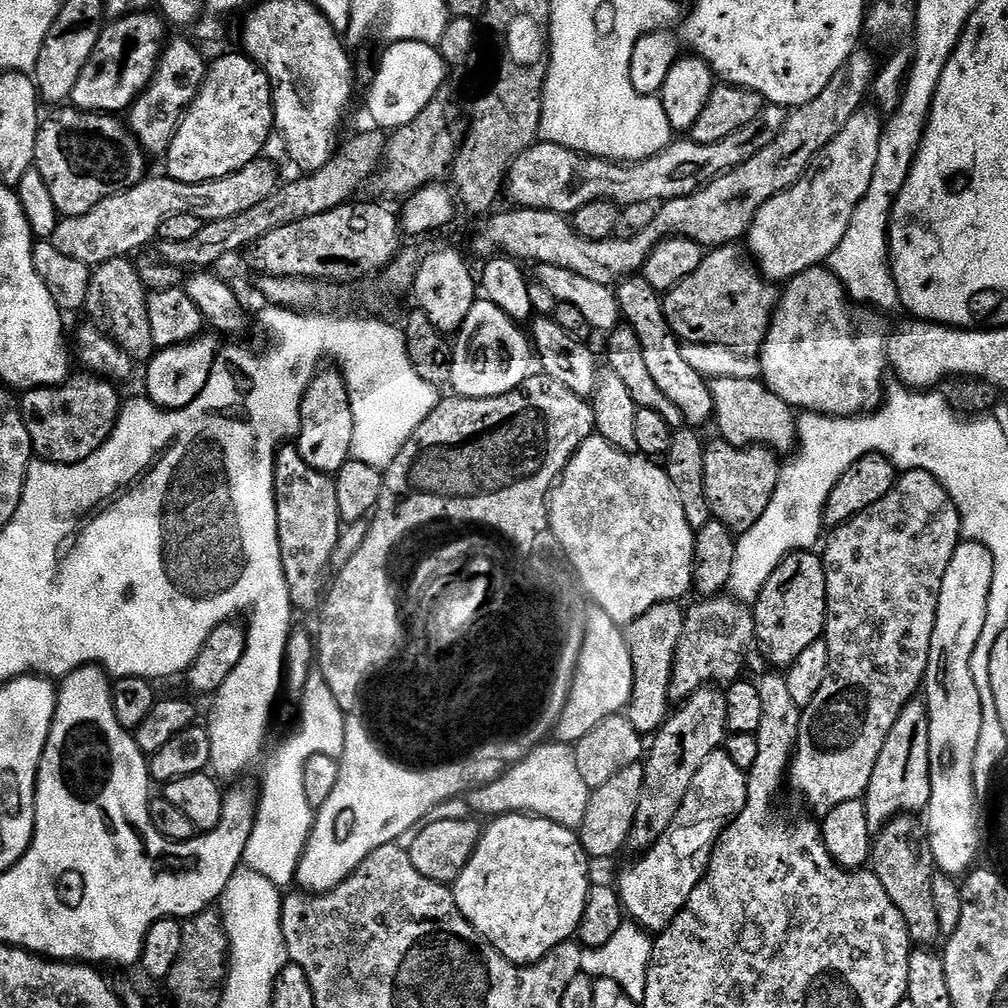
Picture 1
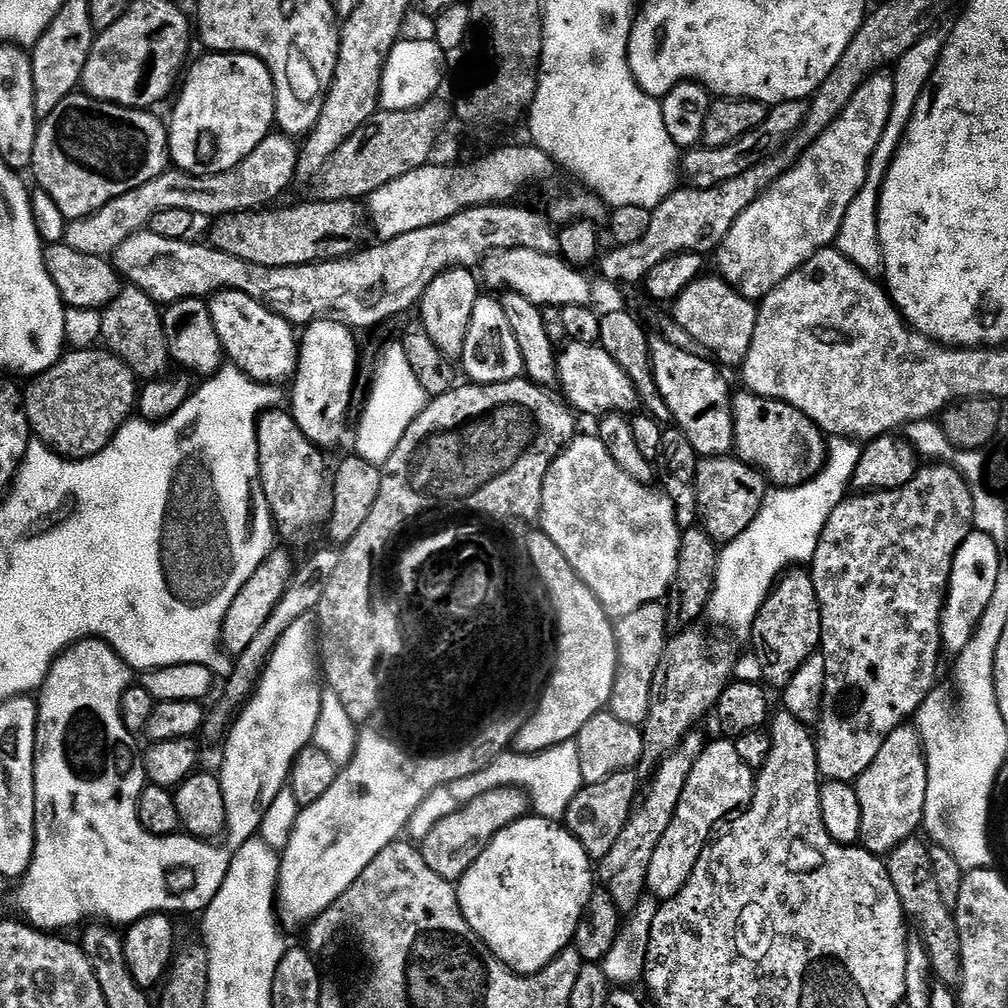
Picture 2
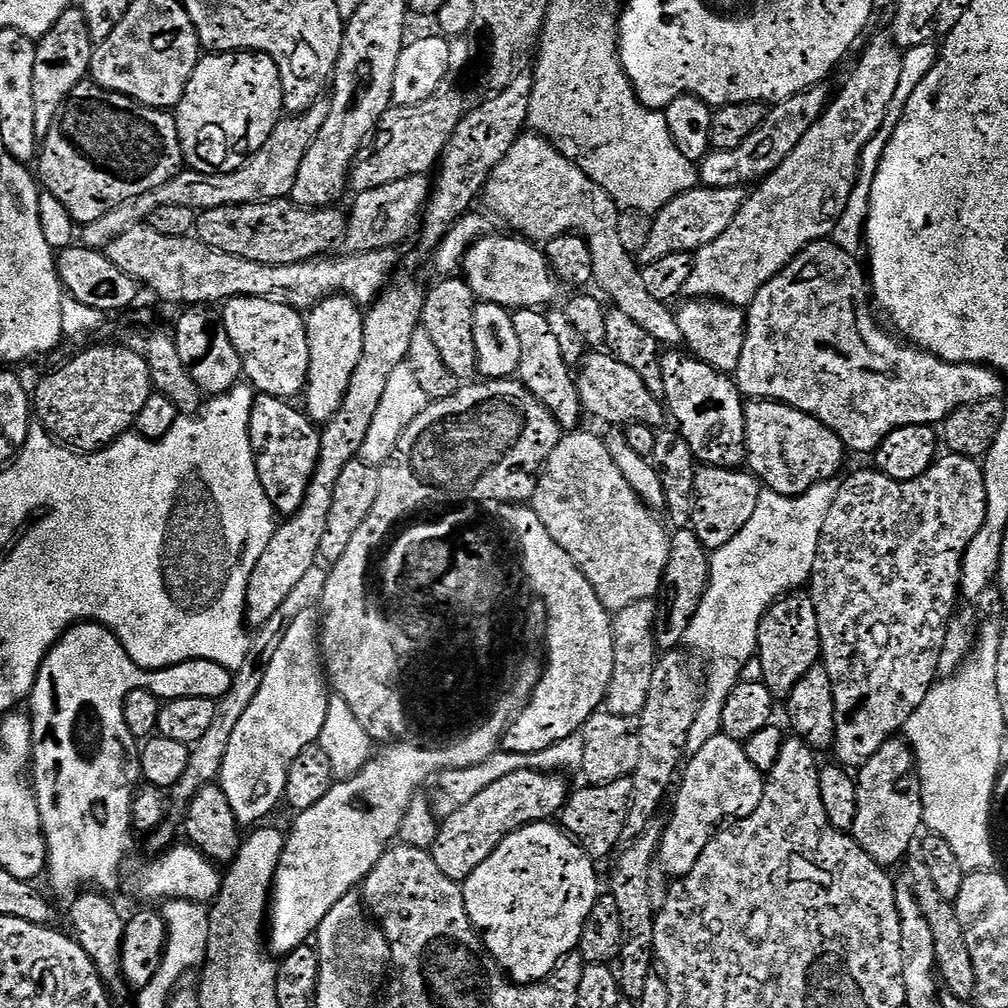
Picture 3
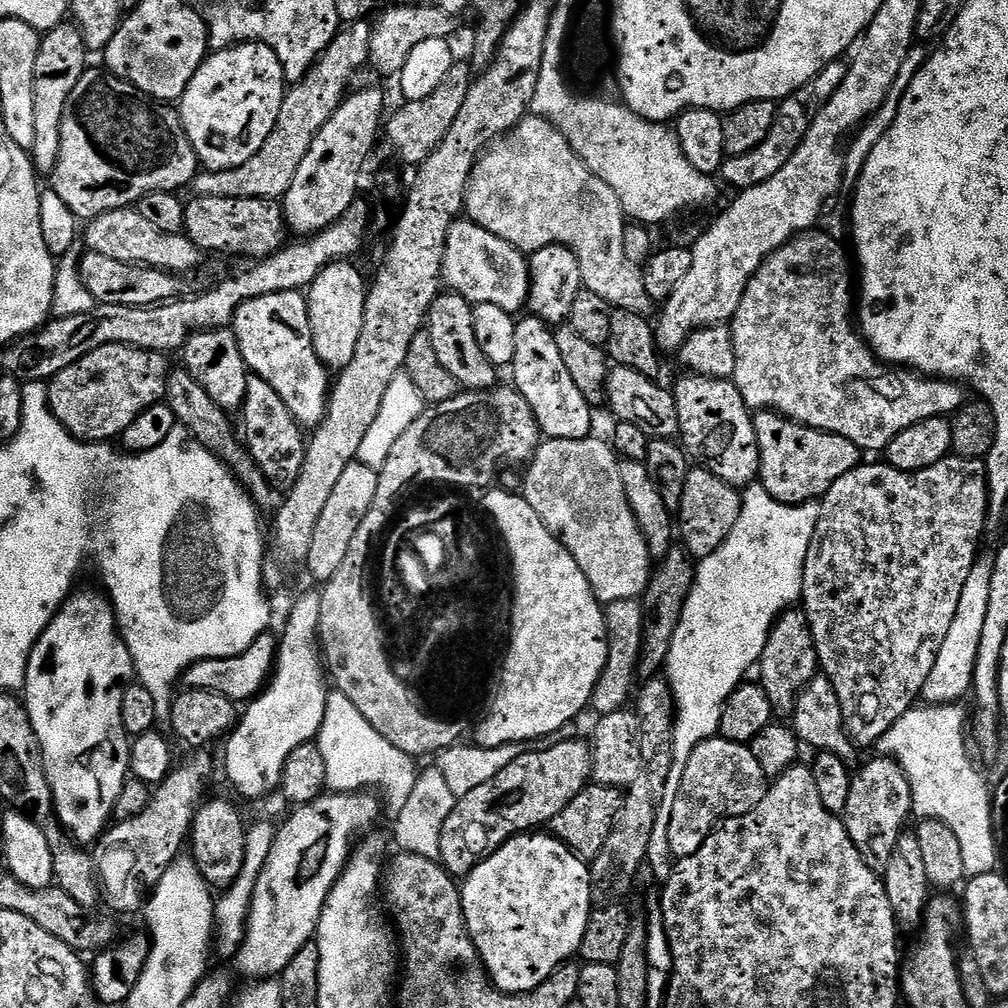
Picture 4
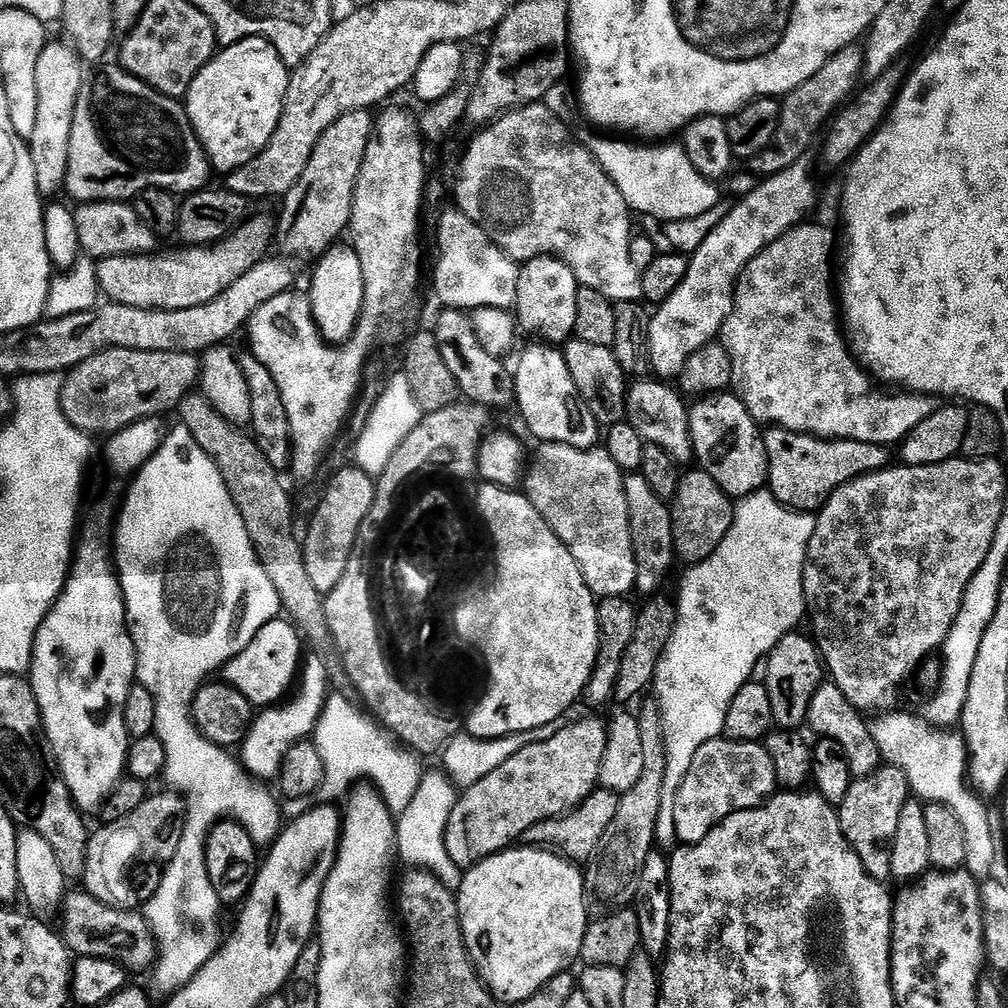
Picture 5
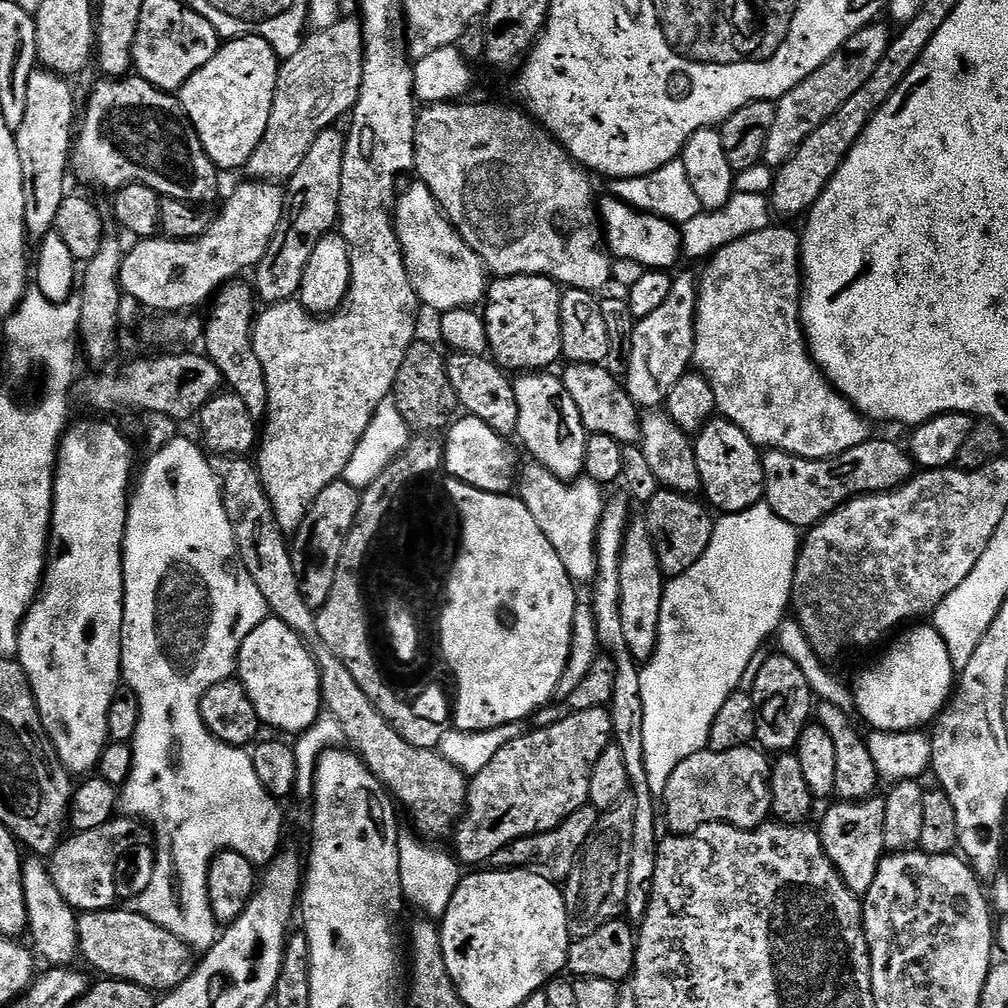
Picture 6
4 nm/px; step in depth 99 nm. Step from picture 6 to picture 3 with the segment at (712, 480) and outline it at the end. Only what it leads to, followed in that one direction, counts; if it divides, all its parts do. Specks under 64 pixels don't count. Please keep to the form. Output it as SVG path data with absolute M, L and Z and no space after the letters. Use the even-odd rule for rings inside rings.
M680 350L665 351L660 357L660 365L667 411L671 419L673 416L680 423L677 424L678 431L682 438L686 438L692 455L701 465L710 468L739 469L739 464L745 463L748 454L745 401L740 389L725 373L714 370L695 356Z

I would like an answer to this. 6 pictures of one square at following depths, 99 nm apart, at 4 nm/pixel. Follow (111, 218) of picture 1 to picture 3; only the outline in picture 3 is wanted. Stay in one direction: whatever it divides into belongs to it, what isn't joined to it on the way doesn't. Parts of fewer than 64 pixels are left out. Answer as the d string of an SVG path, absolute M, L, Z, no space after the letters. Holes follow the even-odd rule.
M321 98L308 105L299 114L292 114L281 119L270 134L270 138L266 138L263 146L253 156L249 156L248 161L238 170L219 172L209 176L201 172L182 170L174 178L170 178L170 182L138 198L130 198L122 202L122 206L114 206L114 210L102 214L102 218L83 225L79 229L78 236L83 247L107 249L114 237L137 222L147 221L148 215L158 206L186 206L193 210L203 210L226 204L258 204L262 200L282 200L291 197L298 166L302 166L302 158L306 158L306 150L310 142L314 142L318 130L322 130L322 122L326 122L328 117L328 106L329 101Z

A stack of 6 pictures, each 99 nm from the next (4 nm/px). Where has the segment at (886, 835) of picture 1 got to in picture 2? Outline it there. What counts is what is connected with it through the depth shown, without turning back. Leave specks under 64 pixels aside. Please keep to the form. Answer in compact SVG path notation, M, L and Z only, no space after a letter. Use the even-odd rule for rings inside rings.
M920 838L903 840L886 857L888 877L904 908L905 917L913 925L920 927L922 949L929 956L929 966L937 981L949 986L955 985L960 975L960 943L956 930L953 909L947 908L938 894L938 884L934 882L932 854L929 845Z

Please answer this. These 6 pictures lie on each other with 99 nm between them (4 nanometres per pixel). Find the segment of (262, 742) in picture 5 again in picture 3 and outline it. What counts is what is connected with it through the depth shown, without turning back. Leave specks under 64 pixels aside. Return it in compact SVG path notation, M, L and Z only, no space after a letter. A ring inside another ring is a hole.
M308 608L302 610L284 628L281 646L266 668L261 690L238 720L232 738L272 742L272 748L290 746L286 754L286 767L290 768L301 752L319 741L326 722L330 698L323 677L318 677L318 670L320 671L318 616L312 608Z

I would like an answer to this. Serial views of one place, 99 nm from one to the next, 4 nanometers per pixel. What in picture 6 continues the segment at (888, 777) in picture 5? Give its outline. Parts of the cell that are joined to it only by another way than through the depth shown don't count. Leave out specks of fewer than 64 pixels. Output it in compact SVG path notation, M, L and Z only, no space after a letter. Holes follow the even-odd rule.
M865 798L862 800L844 800L836 802L832 809L824 816L824 821L818 824L820 841L824 843L824 849L840 871L848 889L857 894L866 894L874 886L874 878L880 869L880 862L886 855L884 846L884 809L885 801L877 798Z

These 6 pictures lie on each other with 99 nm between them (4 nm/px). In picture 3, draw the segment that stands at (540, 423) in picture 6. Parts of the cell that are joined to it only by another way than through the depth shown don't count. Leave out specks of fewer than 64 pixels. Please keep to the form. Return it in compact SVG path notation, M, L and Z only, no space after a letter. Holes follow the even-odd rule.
M521 308L512 312L512 321L520 347L520 383L525 384L541 400L561 429L575 429L582 417L580 392L576 388L573 369L562 360L557 339L550 330L545 313L534 308Z

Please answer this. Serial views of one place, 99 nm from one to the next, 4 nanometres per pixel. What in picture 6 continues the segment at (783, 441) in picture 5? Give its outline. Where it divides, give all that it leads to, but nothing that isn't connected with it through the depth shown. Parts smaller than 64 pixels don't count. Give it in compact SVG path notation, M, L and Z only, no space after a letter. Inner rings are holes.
M870 438L865 444L859 444L854 446L854 450L846 450L842 454L837 456L831 456L828 460L811 460L810 458L802 458L801 456L795 456L789 452L782 452L779 450L772 450L764 456L764 494L766 497L766 503L768 507L774 510L774 514L778 514L780 518L786 522L790 522L798 530L808 530L815 526L818 521L826 519L831 512L836 508L843 507L848 501L853 500L856 496L870 496L874 492L889 492L895 488L903 488L914 475L914 461L910 455L907 447L899 448L892 440L876 440L876 438Z

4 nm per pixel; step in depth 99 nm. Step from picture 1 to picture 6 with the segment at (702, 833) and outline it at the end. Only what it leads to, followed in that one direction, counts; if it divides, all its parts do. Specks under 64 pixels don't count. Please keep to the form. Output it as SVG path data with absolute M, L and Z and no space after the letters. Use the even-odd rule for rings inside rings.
M756 746L735 748L729 752L705 750L696 752L678 764L662 793L668 824L673 833L695 832L701 824L733 824L735 828L759 828L769 819L772 810L772 785L767 771L760 769L761 749Z

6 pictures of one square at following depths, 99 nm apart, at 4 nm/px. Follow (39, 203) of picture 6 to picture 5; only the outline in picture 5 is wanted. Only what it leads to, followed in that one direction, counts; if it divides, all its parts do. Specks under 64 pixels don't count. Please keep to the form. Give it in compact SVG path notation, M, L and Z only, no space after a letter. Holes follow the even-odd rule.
M50 42L42 50L36 68L36 88L38 90L38 119L34 134L26 142L30 158L34 162L34 174L41 197L52 198L56 191L65 187L70 158L70 130L74 126L74 106L78 106L78 94L86 79L85 65L75 48L67 42Z

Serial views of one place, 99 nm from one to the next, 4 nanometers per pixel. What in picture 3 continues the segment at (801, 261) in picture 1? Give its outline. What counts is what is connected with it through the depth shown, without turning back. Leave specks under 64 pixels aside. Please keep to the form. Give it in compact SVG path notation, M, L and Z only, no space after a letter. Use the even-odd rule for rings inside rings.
M891 35L876 36L864 48L864 53L860 56L860 61L856 64L856 69L848 76L848 81L840 88L840 93L831 97L830 103L821 114L820 120L814 122L814 126L810 126L810 130L806 130L806 138L802 138L802 142L798 142L798 146L794 150L794 154L790 154L790 158L786 158L786 162L782 162L778 166L778 170L774 170L755 189L756 193L749 195L744 201L744 205L738 210L734 222L730 222L730 226L717 240L710 242L699 252L695 253L692 261L692 273L690 278L686 278L686 286L683 295L688 298L711 298L714 300L723 300L725 304L732 304L735 308L747 309L752 303L752 299L758 294L758 290L770 280L770 278L781 272L785 266L808 244L812 244L816 240L822 240L832 235L832 227L836 224L836 219L842 214L842 210L846 210L846 202L850 202L850 194L856 185L856 178L860 175L860 152L866 146L866 142L870 142L870 138L874 138L874 134L878 134L878 130L882 126L882 122L886 118L886 110L890 110L890 102L894 99L894 90L898 90L898 81L902 75L902 52L896 47L896 41Z

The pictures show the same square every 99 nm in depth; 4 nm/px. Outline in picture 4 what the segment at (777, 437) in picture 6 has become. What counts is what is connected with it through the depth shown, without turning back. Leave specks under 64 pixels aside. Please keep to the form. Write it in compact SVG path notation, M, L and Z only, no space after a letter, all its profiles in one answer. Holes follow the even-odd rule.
M809 230L801 232L799 236L792 237L778 250L774 250L767 258L760 263L760 268L750 278L750 282L744 291L742 302L738 306L736 315L730 321L732 329L732 341L734 342L734 354L736 355L736 374L734 383L737 390L742 394L742 398L747 402L752 410L771 410L778 412L790 420L796 420L800 424L805 424L811 428L817 428L823 432L833 432L858 446L865 453L883 453L888 447L888 443L902 430L910 430L918 422L926 422L926 418L938 418L939 416L951 417L960 411L966 403L963 383L954 380L945 380L935 376L925 376L911 368L903 366L885 367L878 359L875 352L868 347L868 341L858 331L857 321L854 319L854 296L852 300L852 288L854 292L854 268L848 265L848 256L844 253L844 248L832 236L827 236L821 230Z

